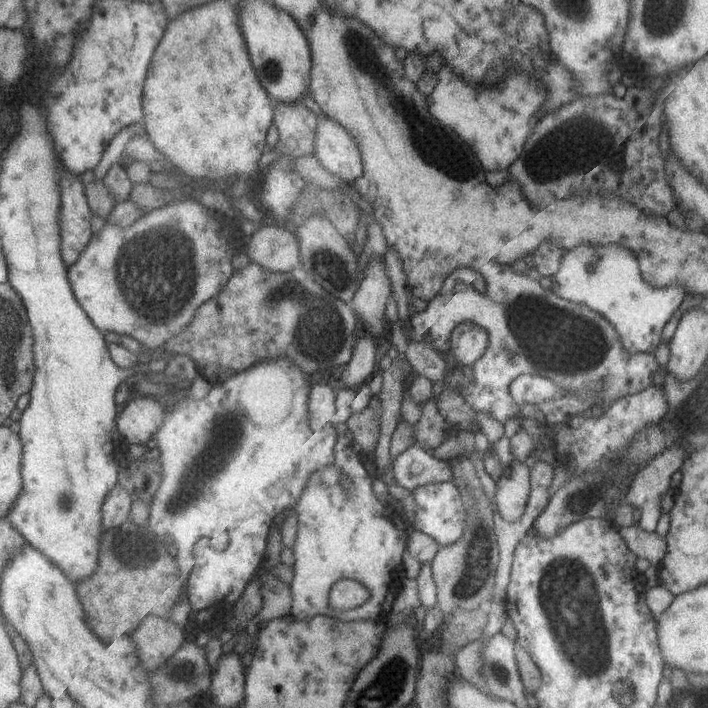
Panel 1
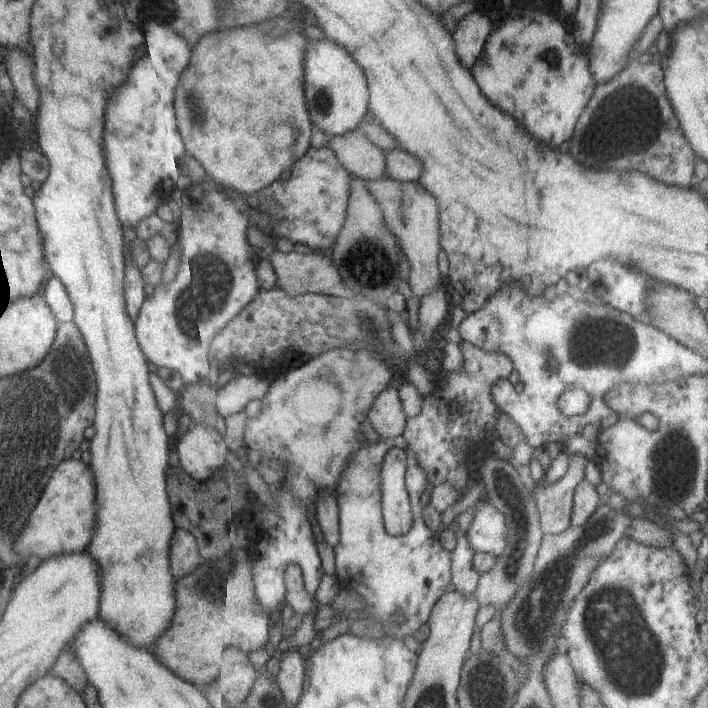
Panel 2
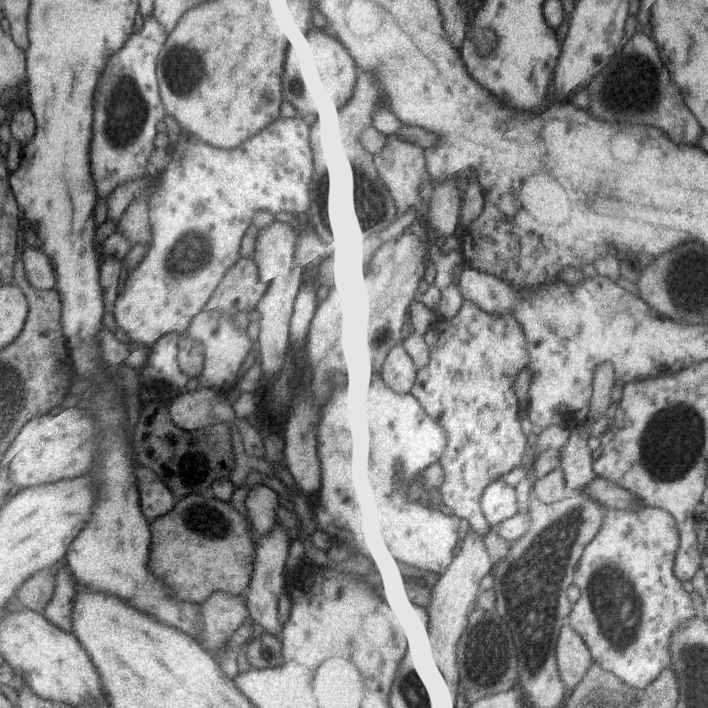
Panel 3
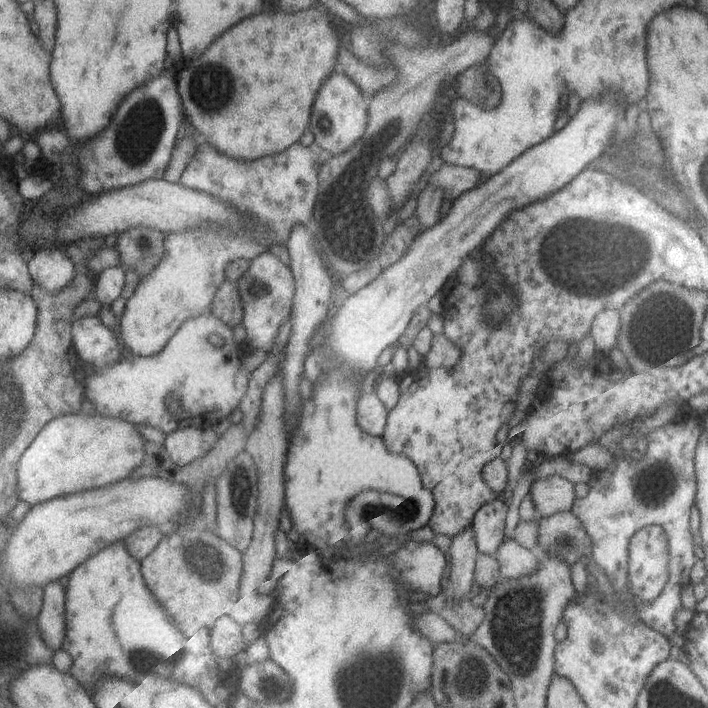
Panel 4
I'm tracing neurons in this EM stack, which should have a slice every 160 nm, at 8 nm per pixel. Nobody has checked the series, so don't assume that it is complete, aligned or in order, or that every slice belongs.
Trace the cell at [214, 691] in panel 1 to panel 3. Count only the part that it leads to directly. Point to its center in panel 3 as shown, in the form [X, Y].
[270, 583]

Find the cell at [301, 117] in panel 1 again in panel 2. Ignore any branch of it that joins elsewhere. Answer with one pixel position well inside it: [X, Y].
[366, 160]

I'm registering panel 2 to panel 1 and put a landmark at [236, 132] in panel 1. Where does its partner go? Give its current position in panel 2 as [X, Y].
[276, 152]

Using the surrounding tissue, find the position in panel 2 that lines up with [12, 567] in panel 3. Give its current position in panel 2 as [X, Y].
[39, 640]

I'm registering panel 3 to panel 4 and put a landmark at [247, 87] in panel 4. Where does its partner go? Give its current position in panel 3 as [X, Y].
[220, 67]

